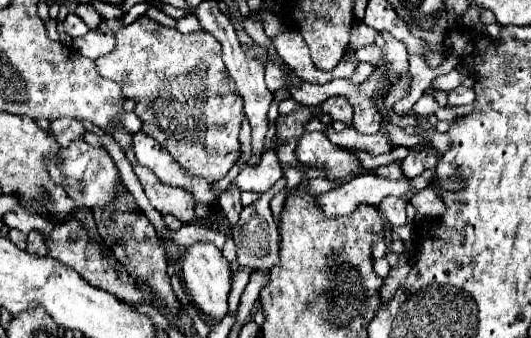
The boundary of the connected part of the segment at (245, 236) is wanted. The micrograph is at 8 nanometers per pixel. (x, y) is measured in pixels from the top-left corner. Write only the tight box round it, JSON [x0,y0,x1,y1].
[231,178,286,270]

